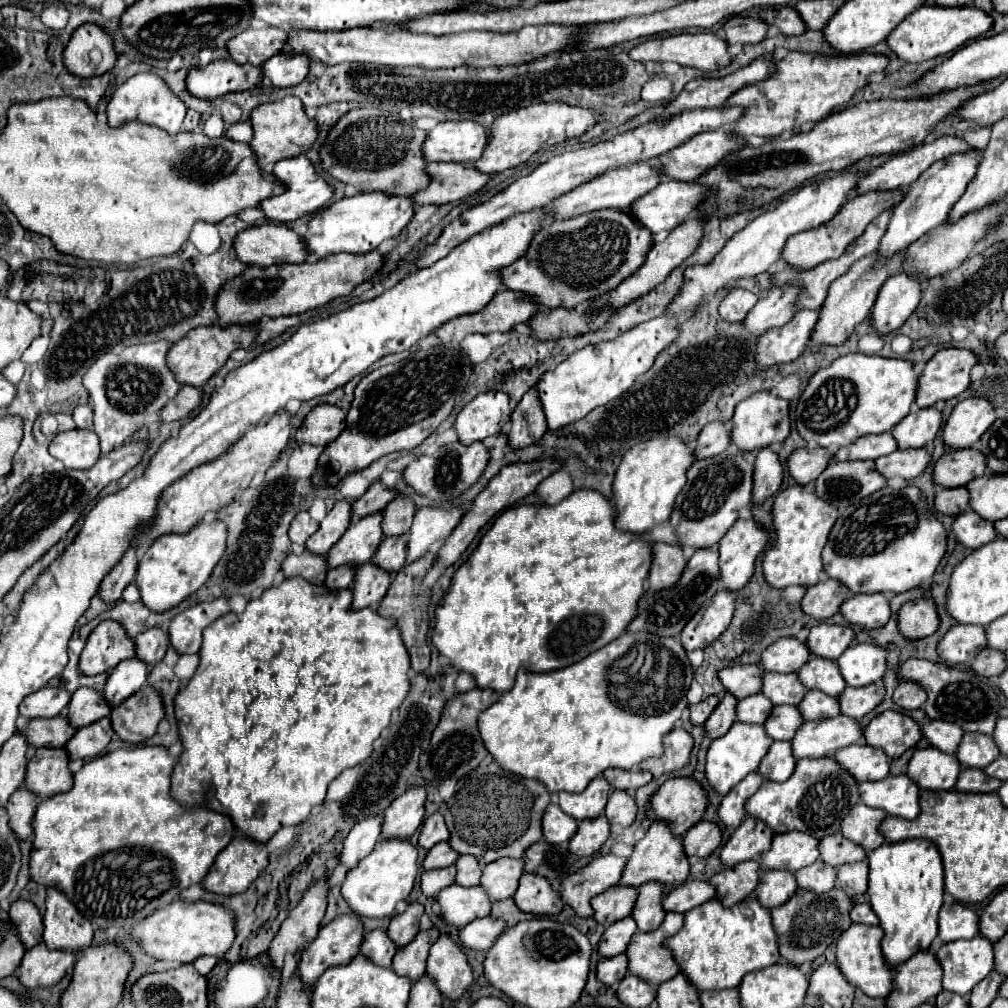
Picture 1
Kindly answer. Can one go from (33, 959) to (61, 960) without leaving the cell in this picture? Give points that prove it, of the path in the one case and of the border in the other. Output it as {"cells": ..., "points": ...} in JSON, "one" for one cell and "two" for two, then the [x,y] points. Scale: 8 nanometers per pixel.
{"cells":"one","points":[[45,958],[56,955]]}

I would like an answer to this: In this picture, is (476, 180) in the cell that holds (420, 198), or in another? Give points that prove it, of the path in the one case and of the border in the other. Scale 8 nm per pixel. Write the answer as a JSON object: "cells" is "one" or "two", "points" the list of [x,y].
{"cells":"one","points":[[452,189]]}

